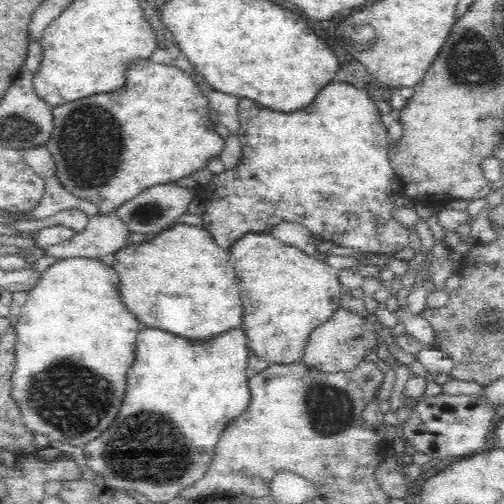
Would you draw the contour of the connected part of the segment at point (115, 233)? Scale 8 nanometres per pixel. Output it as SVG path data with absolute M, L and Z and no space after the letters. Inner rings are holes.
M114 213L110 215L98 214L89 218L89 223L83 232L74 236L74 239L66 240L61 244L46 246L43 250L37 250L36 256L51 256L59 260L66 258L103 258L103 256L119 252L126 244L126 236L130 231L126 224L122 223Z

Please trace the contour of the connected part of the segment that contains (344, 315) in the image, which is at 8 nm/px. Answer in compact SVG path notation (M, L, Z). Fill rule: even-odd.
M340 306L330 320L311 332L304 355L298 363L325 373L348 372L360 359L366 358L367 351L377 350L378 338L374 330L374 323L366 322L362 315Z

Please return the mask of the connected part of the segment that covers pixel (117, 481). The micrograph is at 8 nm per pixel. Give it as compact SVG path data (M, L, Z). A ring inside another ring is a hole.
M142 327L137 337L135 363L127 372L126 382L130 388L122 410L108 432L103 432L84 446L82 463L90 466L91 475L98 474L108 488L138 492L152 502L162 503L174 500L182 490L198 484L212 464L220 434L250 406L249 376L246 372L250 349L245 332L236 328L224 333L210 341L188 341L159 328Z

